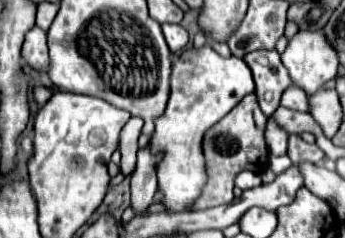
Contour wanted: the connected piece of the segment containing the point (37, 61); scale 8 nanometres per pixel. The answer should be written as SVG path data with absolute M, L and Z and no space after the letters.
M33 27L25 35L23 43L23 59L33 67L33 69L45 69L49 63L47 55L47 33L39 27Z

